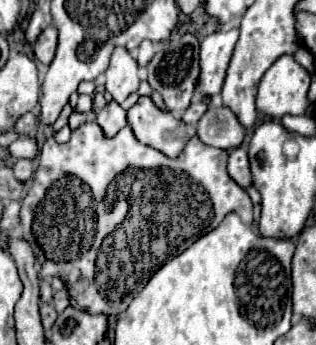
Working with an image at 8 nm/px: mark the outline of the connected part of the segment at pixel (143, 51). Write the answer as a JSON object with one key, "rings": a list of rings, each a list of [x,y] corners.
{"rings":[[[145,40],[145,42],[141,42],[141,44],[139,44],[137,54],[135,54],[135,60],[137,60],[137,64],[139,64],[139,66],[147,66],[147,64],[151,62],[153,54],[155,54],[155,46],[153,46],[153,42]]]}

